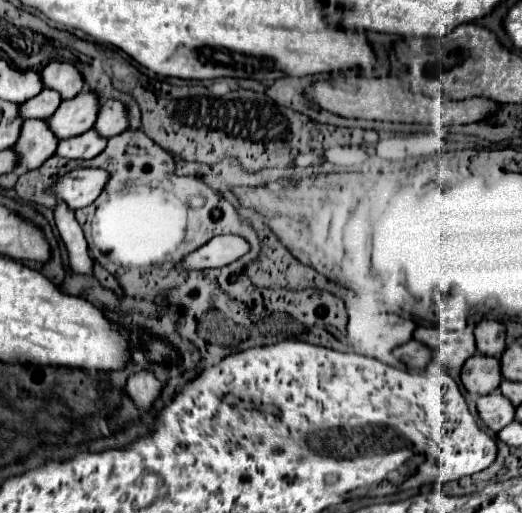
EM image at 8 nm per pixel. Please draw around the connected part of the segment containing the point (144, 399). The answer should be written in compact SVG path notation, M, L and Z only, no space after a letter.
M140 369L140 371L130 373L130 377L126 381L126 391L138 403L140 409L150 409L152 401L160 393L160 387L162 387L162 383L148 369Z

